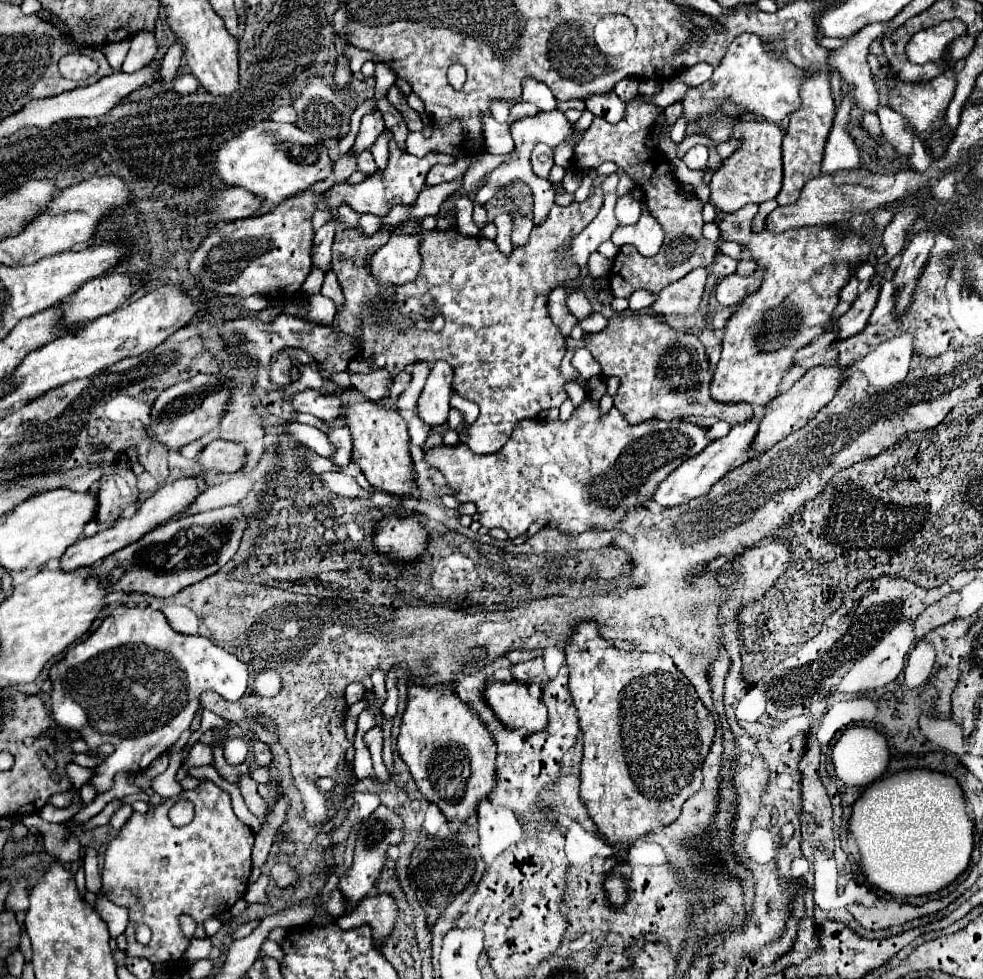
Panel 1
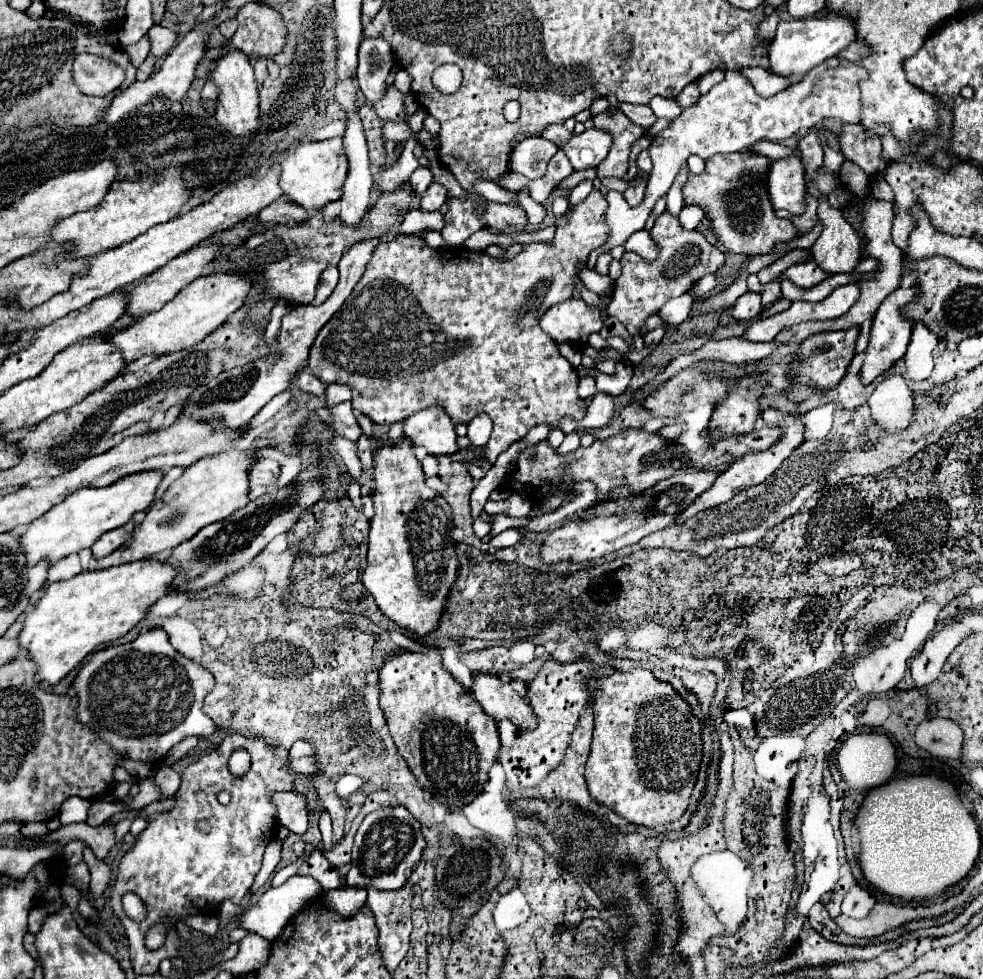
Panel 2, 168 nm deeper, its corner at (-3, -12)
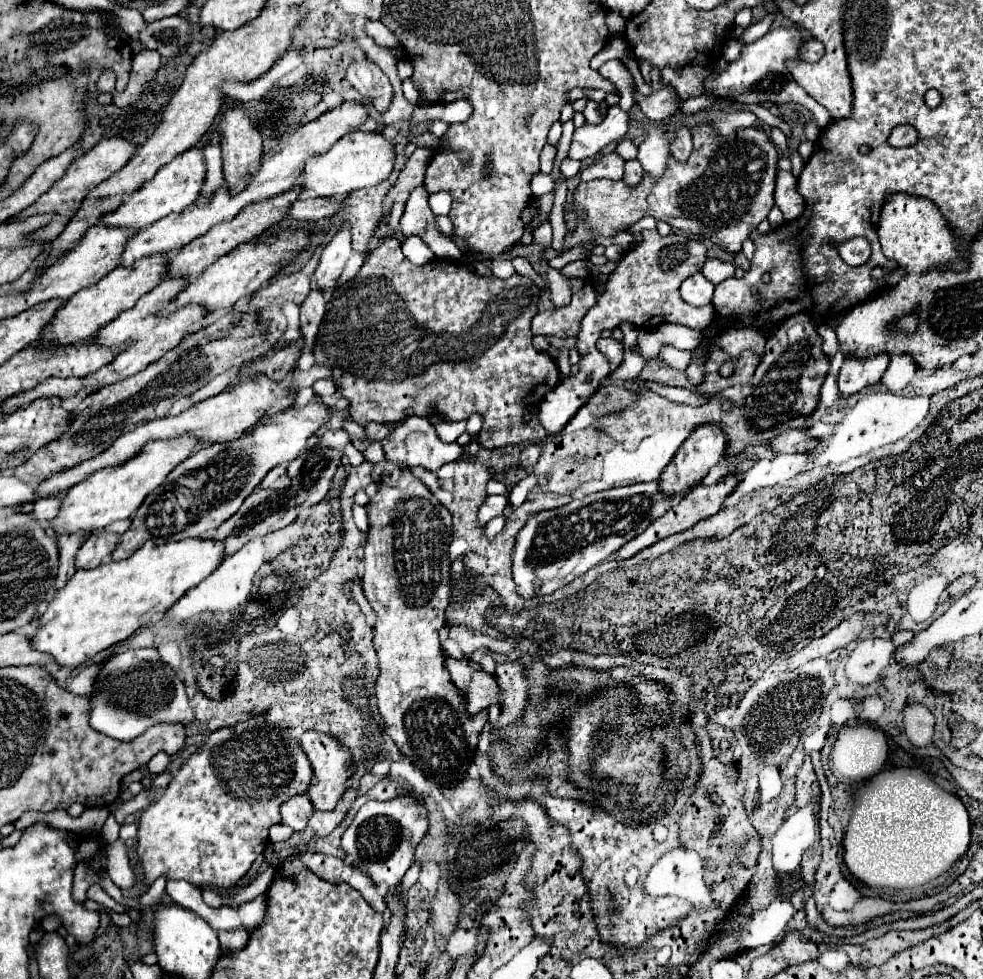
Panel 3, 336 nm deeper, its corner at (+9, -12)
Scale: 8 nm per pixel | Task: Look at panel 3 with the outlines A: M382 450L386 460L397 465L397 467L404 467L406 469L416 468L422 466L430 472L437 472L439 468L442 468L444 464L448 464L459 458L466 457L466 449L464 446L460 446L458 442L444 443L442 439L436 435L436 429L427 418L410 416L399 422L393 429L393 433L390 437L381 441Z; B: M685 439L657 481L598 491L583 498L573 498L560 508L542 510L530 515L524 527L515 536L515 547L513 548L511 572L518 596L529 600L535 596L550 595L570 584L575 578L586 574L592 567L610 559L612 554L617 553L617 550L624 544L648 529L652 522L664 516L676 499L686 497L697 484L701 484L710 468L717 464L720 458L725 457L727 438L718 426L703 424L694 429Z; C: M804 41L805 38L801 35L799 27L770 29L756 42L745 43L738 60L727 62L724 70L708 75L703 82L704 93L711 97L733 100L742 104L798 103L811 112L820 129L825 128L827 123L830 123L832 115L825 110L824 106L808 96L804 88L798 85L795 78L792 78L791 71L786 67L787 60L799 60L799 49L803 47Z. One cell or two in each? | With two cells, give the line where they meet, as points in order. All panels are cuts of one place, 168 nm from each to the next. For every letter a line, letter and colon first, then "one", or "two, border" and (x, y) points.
A: one
B: two, border (657, 480), (657, 486), (664, 493), (676, 498)
C: one

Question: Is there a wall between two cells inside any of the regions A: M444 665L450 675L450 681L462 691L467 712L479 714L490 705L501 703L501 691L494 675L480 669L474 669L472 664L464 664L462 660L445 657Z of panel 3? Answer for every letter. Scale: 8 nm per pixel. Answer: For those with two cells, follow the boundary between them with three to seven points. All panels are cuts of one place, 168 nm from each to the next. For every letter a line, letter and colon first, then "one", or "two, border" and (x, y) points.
A: one

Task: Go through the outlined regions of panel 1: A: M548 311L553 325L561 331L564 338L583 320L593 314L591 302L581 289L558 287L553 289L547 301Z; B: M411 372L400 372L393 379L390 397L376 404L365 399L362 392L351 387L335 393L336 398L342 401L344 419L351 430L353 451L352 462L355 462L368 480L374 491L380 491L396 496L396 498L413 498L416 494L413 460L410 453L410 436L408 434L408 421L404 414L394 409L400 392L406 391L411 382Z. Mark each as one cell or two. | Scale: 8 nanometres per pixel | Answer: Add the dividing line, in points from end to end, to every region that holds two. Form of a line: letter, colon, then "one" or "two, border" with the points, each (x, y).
A: two, border (572, 289), (567, 295), (565, 303), (568, 309), (579, 319)
B: one

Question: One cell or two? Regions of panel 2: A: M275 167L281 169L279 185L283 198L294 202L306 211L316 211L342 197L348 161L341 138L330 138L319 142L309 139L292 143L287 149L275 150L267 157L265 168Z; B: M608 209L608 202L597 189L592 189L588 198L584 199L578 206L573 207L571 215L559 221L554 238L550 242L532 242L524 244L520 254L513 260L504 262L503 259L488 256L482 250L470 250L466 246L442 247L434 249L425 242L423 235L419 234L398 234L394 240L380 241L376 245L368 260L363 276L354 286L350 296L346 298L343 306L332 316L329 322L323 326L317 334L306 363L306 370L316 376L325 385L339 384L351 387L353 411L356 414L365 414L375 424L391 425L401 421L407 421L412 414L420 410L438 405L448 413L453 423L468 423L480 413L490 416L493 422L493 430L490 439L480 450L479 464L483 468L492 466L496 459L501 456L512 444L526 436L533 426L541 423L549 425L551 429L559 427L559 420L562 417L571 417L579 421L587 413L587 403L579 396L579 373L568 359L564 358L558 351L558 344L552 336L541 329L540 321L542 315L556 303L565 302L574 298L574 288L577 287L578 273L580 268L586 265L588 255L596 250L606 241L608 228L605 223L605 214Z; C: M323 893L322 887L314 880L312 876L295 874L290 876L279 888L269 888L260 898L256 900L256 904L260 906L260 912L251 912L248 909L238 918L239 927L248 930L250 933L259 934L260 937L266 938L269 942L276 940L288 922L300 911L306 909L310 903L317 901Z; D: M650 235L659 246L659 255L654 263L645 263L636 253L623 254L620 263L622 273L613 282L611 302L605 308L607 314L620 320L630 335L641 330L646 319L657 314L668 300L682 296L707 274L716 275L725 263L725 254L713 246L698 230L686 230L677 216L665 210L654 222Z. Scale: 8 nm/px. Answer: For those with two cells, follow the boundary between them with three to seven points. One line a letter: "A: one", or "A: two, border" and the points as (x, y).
A: one
B: one
C: one
D: one

